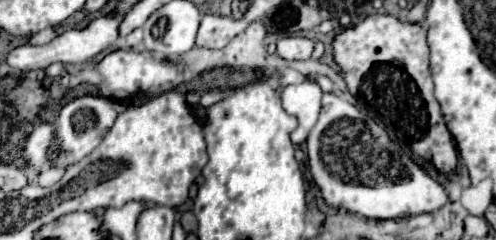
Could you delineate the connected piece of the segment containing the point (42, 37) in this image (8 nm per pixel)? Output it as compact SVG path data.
M44 29L44 31L36 33L36 35L32 35L32 37L30 37L30 43L32 43L32 45L46 45L46 43L50 43L54 37L56 37L56 31L54 31L54 29Z

